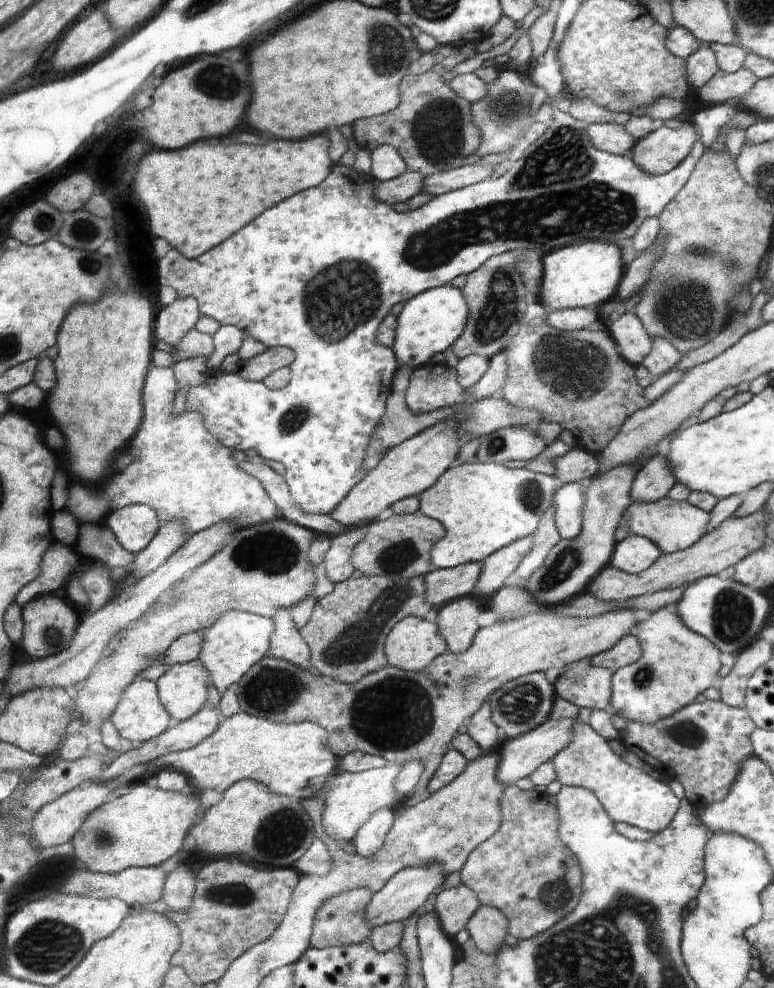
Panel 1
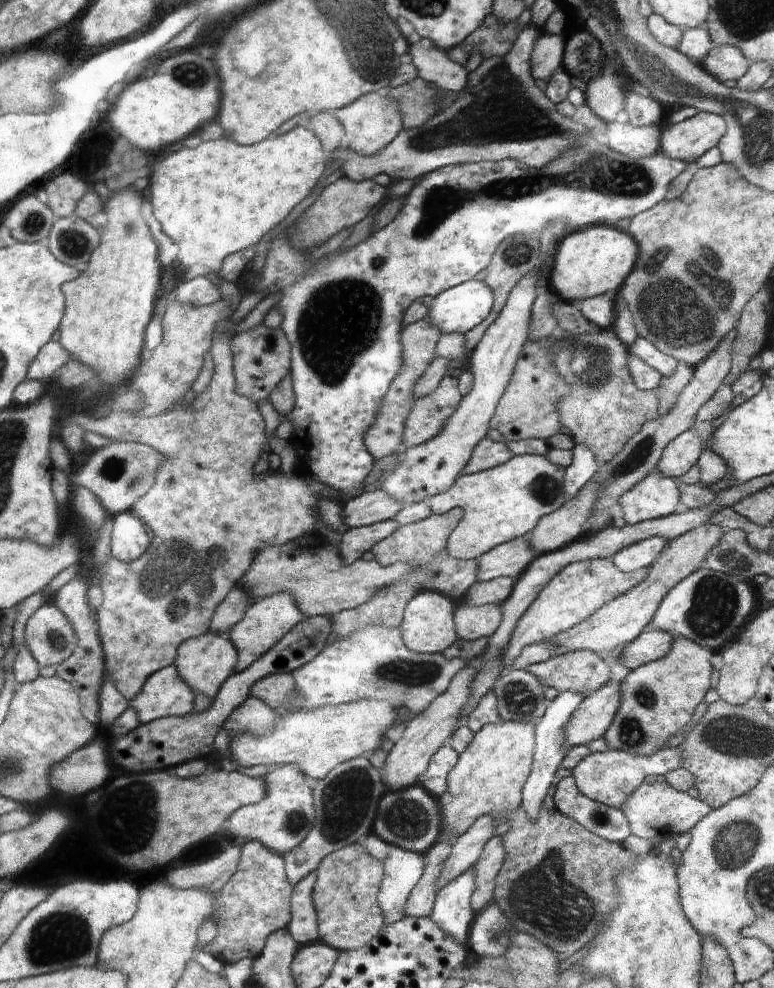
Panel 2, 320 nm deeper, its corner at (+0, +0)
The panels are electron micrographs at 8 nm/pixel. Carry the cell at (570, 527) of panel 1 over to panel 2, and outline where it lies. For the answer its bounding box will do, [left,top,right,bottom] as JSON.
[565,443,599,496]

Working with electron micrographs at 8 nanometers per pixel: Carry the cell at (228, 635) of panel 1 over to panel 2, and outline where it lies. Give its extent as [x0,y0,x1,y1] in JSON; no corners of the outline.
[228,592,306,671]

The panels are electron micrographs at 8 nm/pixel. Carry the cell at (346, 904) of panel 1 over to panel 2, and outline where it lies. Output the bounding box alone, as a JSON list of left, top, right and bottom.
[312,842,385,952]

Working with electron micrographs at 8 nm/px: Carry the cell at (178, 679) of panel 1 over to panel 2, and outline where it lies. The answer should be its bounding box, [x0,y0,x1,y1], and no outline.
[176,632,239,699]

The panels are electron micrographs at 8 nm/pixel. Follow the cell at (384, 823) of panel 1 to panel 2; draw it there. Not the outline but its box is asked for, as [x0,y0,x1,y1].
[377,846,425,924]

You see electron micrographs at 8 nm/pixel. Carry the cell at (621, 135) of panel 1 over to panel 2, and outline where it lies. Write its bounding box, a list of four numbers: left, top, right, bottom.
[604,117,661,158]

